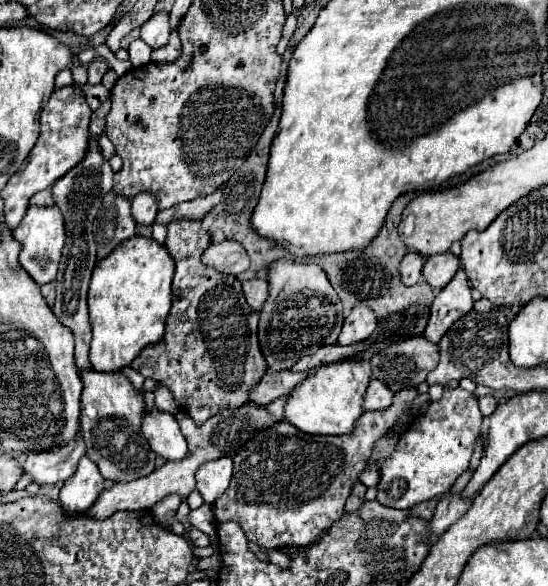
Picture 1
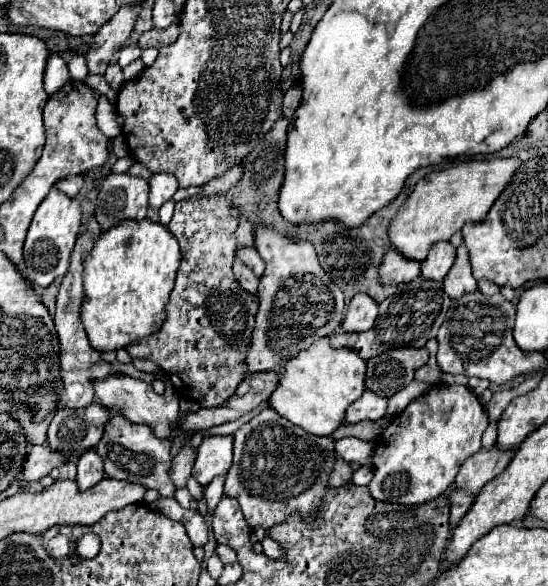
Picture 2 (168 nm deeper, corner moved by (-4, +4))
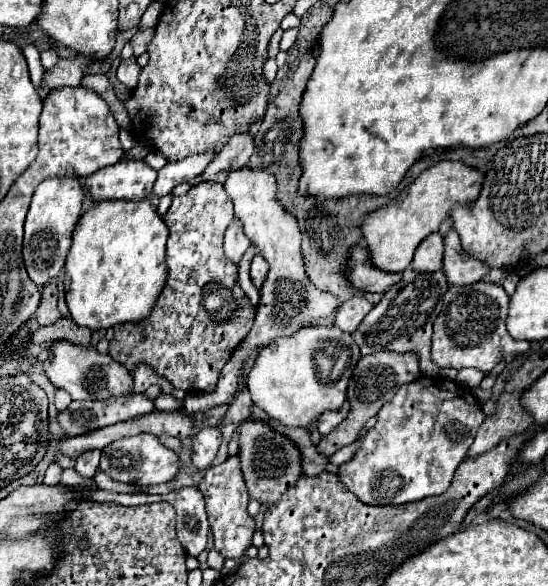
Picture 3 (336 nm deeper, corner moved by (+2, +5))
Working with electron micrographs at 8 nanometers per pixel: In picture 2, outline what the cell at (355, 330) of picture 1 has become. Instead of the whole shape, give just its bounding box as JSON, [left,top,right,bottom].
[341,294,377,332]

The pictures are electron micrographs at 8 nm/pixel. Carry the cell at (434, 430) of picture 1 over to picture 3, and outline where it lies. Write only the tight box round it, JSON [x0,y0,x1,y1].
[339,377,485,505]

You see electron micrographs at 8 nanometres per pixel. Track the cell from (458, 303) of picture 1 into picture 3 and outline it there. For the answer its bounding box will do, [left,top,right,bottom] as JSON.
[443,229,489,285]

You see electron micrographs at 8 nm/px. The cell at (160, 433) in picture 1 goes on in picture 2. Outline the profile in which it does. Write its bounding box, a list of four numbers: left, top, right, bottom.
[95,374,179,438]

